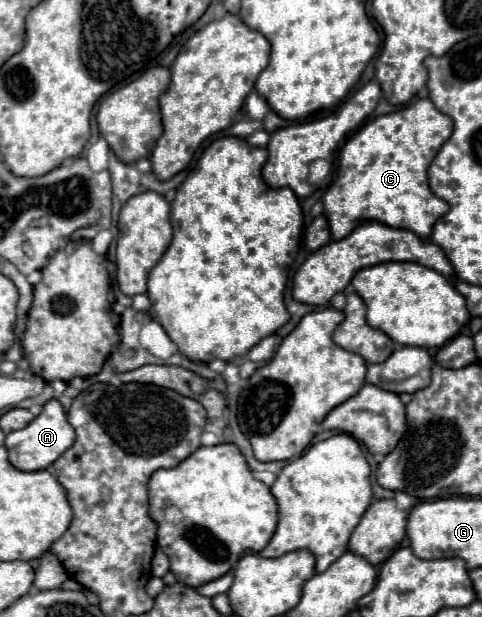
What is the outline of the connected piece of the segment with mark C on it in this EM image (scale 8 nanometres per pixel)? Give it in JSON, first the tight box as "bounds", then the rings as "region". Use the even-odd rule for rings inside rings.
{"bounds":[323,99,453,239],"region":[[[419,99],[395,113],[381,115],[369,123],[365,123],[361,129],[357,129],[346,143],[341,147],[339,153],[339,171],[337,179],[331,183],[327,193],[323,195],[323,207],[325,207],[325,217],[331,227],[333,239],[343,239],[347,237],[359,223],[363,221],[379,221],[389,227],[397,229],[409,229],[413,231],[419,239],[429,239],[431,229],[435,221],[447,213],[449,205],[447,201],[435,197],[429,189],[427,183],[427,169],[443,143],[451,137],[453,131],[453,121],[443,115],[441,111],[435,109],[431,99]]]}

